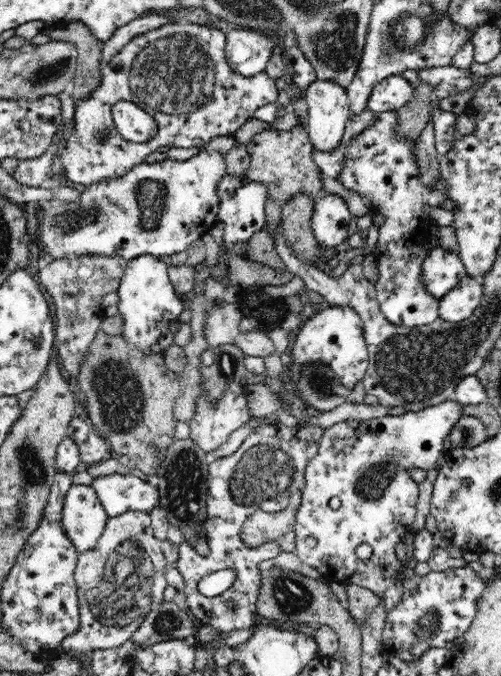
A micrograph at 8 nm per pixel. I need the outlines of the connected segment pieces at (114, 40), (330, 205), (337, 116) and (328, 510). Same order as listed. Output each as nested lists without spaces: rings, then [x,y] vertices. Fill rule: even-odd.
[[[150,12],[146,16],[138,17],[133,22],[118,28],[108,41],[101,43],[100,66],[106,67],[108,62],[114,59],[116,54],[137,35],[148,32],[152,28],[158,28],[162,24],[170,24],[165,12]]]
[[[329,193],[315,203],[312,229],[318,244],[333,250],[348,236],[350,224],[352,224],[352,215],[340,194]]]
[[[317,78],[306,89],[304,96],[308,105],[307,131],[314,149],[327,151],[336,148],[346,130],[346,119],[351,113],[347,90],[338,82]]]
[[[454,398],[441,402],[440,404],[430,406],[428,408],[419,411],[408,411],[400,415],[390,415],[389,413],[378,418],[372,418],[369,420],[356,420],[348,419],[337,422],[334,425],[323,429],[323,435],[319,440],[319,445],[317,448],[317,455],[309,460],[308,466],[305,470],[306,487],[302,493],[302,500],[300,507],[298,508],[296,514],[295,525],[295,546],[297,549],[296,555],[300,558],[306,566],[310,568],[316,568],[318,572],[321,572],[324,580],[327,582],[338,582],[344,586],[356,585],[370,592],[373,592],[380,600],[382,609],[386,613],[390,613],[395,610],[398,606],[398,602],[402,600],[404,596],[404,584],[407,582],[406,578],[406,568],[408,568],[408,561],[399,561],[395,555],[395,548],[398,543],[402,543],[406,535],[412,531],[412,524],[414,524],[416,516],[416,506],[418,504],[419,497],[419,483],[415,482],[414,478],[410,475],[410,470],[420,469],[420,470],[430,470],[435,467],[436,462],[445,454],[442,444],[444,440],[450,437],[450,429],[452,425],[457,422],[460,418],[460,405],[455,401]],[[308,536],[314,536],[318,539],[318,546],[313,550],[310,550],[305,544],[305,539]],[[362,544],[368,544],[372,549],[372,556],[368,560],[360,560],[356,556],[357,548]]]

